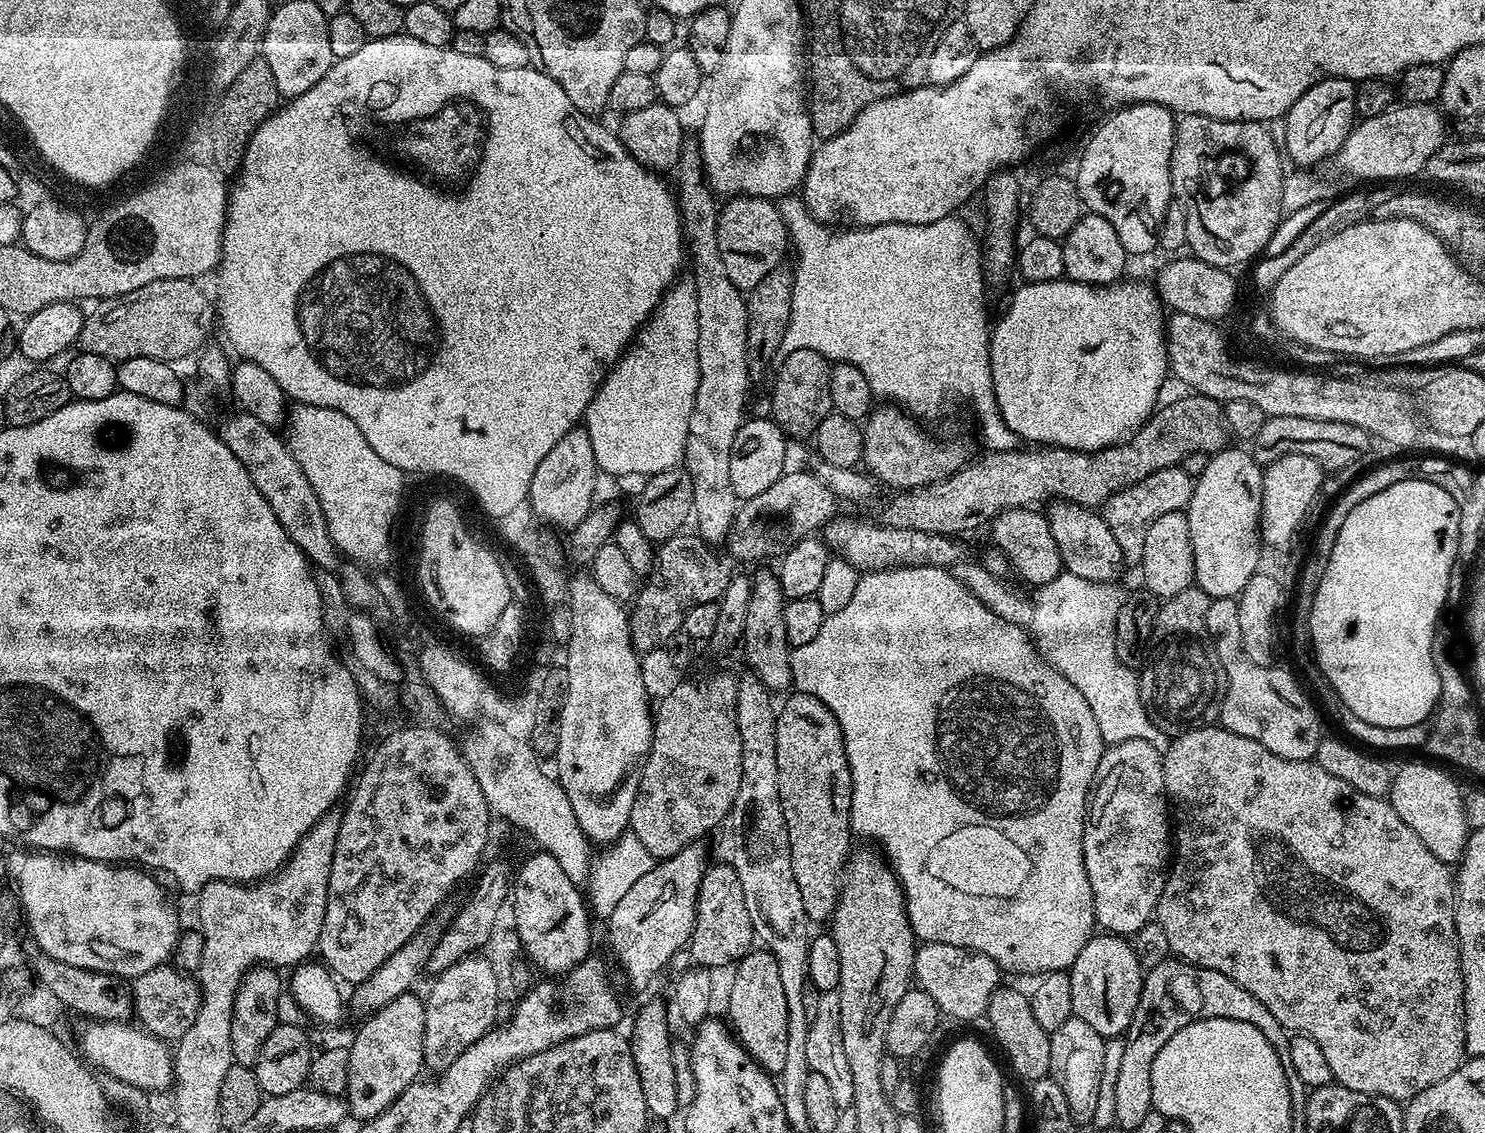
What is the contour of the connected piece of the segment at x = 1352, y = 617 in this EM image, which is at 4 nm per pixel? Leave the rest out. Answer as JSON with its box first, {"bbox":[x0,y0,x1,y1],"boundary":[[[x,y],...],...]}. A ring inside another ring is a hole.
{"bbox":[1308,478,1460,728],"boundary":[[[1419,478],[1413,480],[1400,480],[1390,483],[1386,486],[1386,490],[1382,490],[1378,494],[1374,494],[1374,498],[1366,498],[1366,502],[1358,502],[1358,506],[1354,506],[1354,510],[1350,510],[1350,514],[1346,514],[1346,522],[1342,522],[1342,530],[1338,533],[1337,542],[1334,544],[1333,553],[1330,554],[1330,562],[1326,566],[1326,574],[1322,574],[1322,582],[1316,591],[1316,597],[1312,603],[1312,613],[1308,615],[1308,633],[1312,635],[1310,645],[1311,651],[1316,651],[1316,664],[1320,667],[1320,672],[1324,675],[1323,679],[1332,687],[1335,699],[1340,699],[1339,702],[1343,707],[1354,710],[1354,714],[1358,714],[1358,718],[1362,718],[1362,722],[1370,722],[1374,726],[1382,726],[1383,728],[1415,728],[1423,725],[1425,721],[1431,717],[1436,708],[1436,703],[1439,702],[1439,676],[1438,670],[1435,669],[1434,661],[1431,657],[1431,642],[1432,636],[1435,635],[1438,629],[1436,619],[1440,616],[1440,611],[1445,611],[1448,602],[1448,587],[1450,586],[1450,570],[1456,567],[1456,555],[1458,554],[1458,538],[1460,537],[1460,511],[1458,510],[1458,502],[1454,502],[1454,498],[1450,498],[1450,494],[1446,494],[1446,490],[1442,490],[1442,486],[1438,486],[1434,482],[1426,482]]]}

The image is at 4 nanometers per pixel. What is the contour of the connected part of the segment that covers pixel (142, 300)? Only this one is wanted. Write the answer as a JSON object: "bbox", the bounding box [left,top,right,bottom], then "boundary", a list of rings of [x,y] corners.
{"bbox":[79,282,216,363],"boundary":[[[156,282],[146,288],[139,288],[138,292],[129,292],[113,300],[101,300],[93,308],[96,309],[92,313],[89,311],[84,317],[79,347],[85,352],[105,356],[113,362],[146,357],[175,363],[193,351],[194,354],[206,342],[204,340],[212,324],[214,326],[216,322],[216,306],[208,306],[206,300],[194,288],[180,282]]]}

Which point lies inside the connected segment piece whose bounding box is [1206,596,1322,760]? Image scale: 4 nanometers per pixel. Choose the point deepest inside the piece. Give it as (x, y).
(1267, 704)

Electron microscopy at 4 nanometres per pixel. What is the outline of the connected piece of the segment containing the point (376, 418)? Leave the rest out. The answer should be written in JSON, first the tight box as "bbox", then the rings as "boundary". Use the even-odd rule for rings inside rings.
{"bbox":[218,34,686,502],"boundary":[[[403,34],[370,38],[362,50],[350,54],[350,58],[333,59],[330,70],[318,82],[318,86],[310,86],[306,94],[291,97],[283,106],[276,109],[271,116],[265,116],[262,126],[254,130],[244,151],[244,161],[240,163],[240,171],[235,177],[228,194],[228,216],[224,219],[224,237],[220,251],[220,293],[218,295],[218,324],[224,327],[232,348],[237,357],[253,360],[278,386],[282,386],[285,397],[296,404],[310,406],[326,406],[330,410],[338,410],[362,430],[366,442],[374,446],[380,457],[386,458],[390,466],[404,464],[408,470],[425,468],[436,476],[456,476],[460,484],[469,488],[471,495],[484,496],[483,502],[500,502],[500,498],[516,502],[516,492],[524,486],[524,472],[534,472],[532,466],[538,466],[546,454],[550,454],[554,444],[571,428],[577,427],[585,419],[590,402],[604,377],[611,372],[633,343],[634,337],[648,322],[648,317],[660,305],[665,292],[676,283],[681,275],[680,267],[686,264],[686,241],[684,238],[684,221],[680,218],[680,206],[663,175],[650,168],[643,168],[626,150],[619,135],[612,132],[604,124],[599,124],[596,116],[588,116],[570,98],[566,98],[566,90],[554,82],[546,73],[531,66],[518,70],[506,70],[502,66],[494,66],[484,55],[470,58],[467,54],[458,54],[450,46],[426,46],[426,42],[418,42],[418,38],[410,38]],[[388,60],[404,60],[404,68],[392,68],[388,72]],[[352,256],[368,256],[364,260],[364,269],[360,276],[355,276],[356,260]]]}

